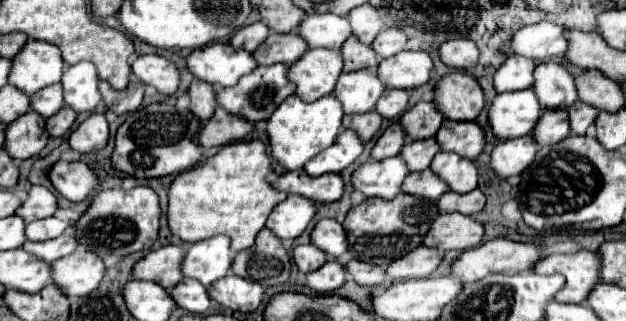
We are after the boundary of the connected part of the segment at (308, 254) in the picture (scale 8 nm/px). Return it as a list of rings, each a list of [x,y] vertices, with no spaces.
[[[313,243],[297,245],[293,249],[293,261],[301,273],[309,273],[309,271],[315,271],[317,267],[321,267],[327,261],[327,255],[321,249],[317,249]]]

